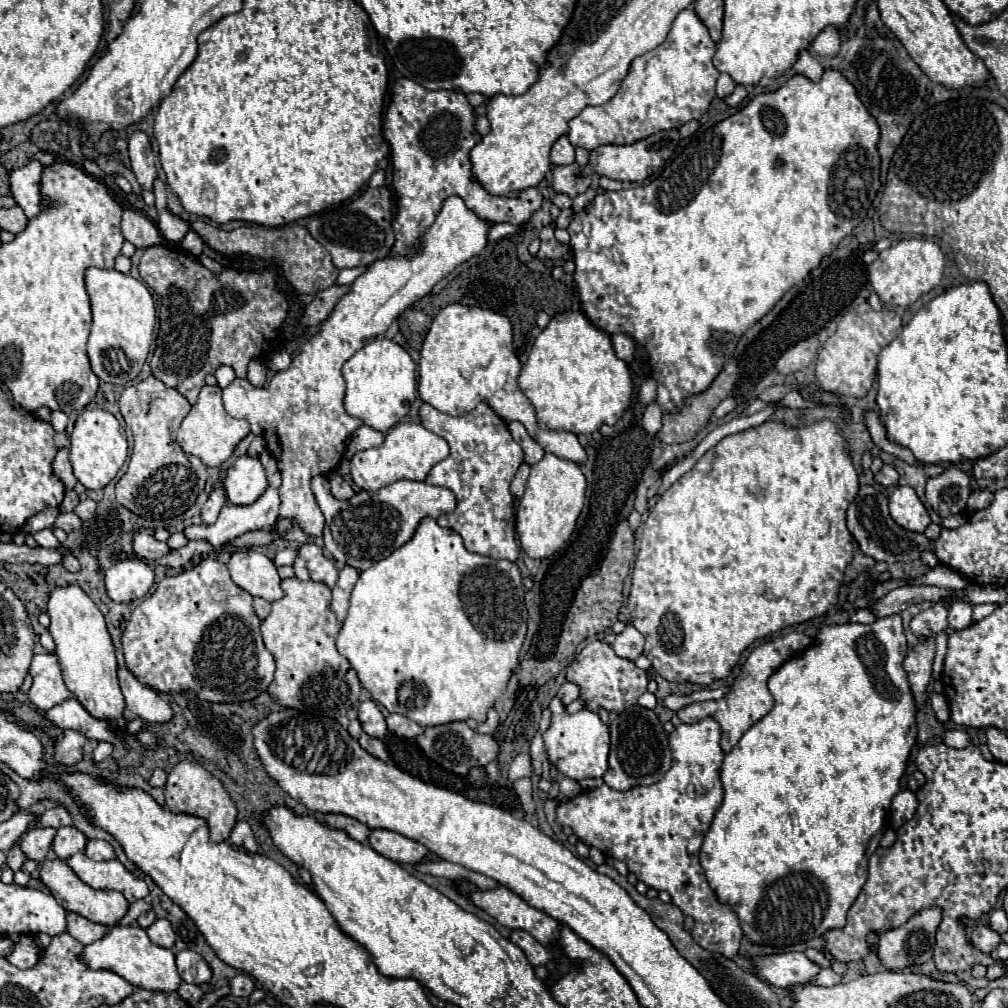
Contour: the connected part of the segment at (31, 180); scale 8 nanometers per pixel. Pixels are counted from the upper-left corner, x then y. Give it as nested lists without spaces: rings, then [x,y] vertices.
[[[32,160],[28,166],[10,170],[10,194],[28,218],[34,218],[40,210],[40,172],[42,164]]]

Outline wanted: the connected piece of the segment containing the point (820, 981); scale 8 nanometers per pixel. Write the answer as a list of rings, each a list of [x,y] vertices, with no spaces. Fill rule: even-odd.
[[[820,968],[818,978],[814,978],[814,982],[810,982],[810,984],[816,984],[816,986],[834,986],[840,980],[842,980],[842,976],[834,974],[830,968]]]

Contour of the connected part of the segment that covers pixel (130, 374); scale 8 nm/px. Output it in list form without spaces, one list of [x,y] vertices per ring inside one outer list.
[[[88,268],[84,278],[92,302],[92,330],[88,340],[88,358],[92,372],[102,382],[124,386],[140,374],[154,340],[154,298],[142,280],[136,280],[118,270]]]

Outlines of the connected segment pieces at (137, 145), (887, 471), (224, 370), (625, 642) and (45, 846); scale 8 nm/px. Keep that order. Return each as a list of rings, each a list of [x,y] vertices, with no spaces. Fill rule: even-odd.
[[[136,130],[128,140],[128,152],[130,152],[132,170],[140,186],[146,190],[152,190],[152,184],[156,178],[156,166],[154,166],[154,152],[152,152],[148,134],[142,130]]]
[[[882,466],[882,470],[878,474],[874,474],[874,482],[882,484],[882,486],[892,486],[898,482],[898,472],[894,470],[894,466]]]
[[[220,366],[220,368],[214,372],[214,376],[216,376],[220,388],[226,388],[226,386],[236,378],[236,376],[234,376],[234,370],[232,370],[230,366]]]
[[[626,624],[624,632],[616,634],[616,640],[614,640],[612,648],[620,658],[636,660],[644,650],[644,636],[632,624]]]
[[[32,828],[22,836],[20,850],[26,854],[26,858],[40,864],[46,858],[46,852],[50,850],[54,836],[56,836],[54,828]]]

